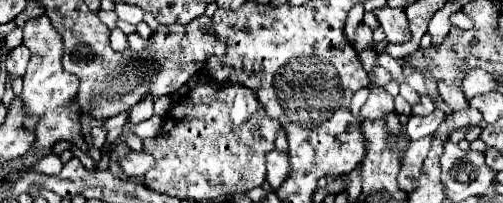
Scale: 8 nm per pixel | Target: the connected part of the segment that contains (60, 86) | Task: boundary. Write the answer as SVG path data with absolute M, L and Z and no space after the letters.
M48 16L32 18L24 24L24 44L30 50L30 62L24 74L24 104L30 114L40 116L40 122L36 126L36 142L34 146L38 148L48 148L60 140L70 140L72 144L80 146L84 152L88 152L88 146L82 138L82 128L80 128L80 112L78 104L74 102L74 96L78 92L78 78L70 76L62 70L60 58L64 54L62 46L62 36L54 30L52 22Z

